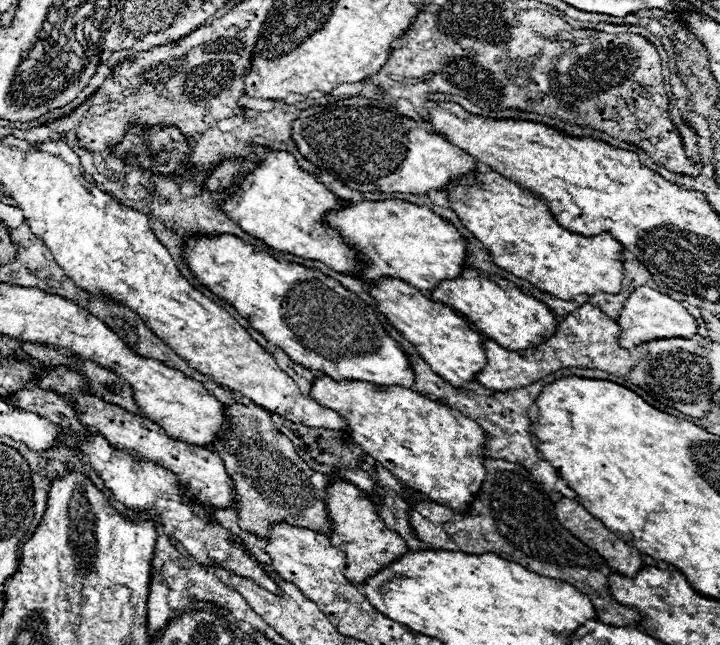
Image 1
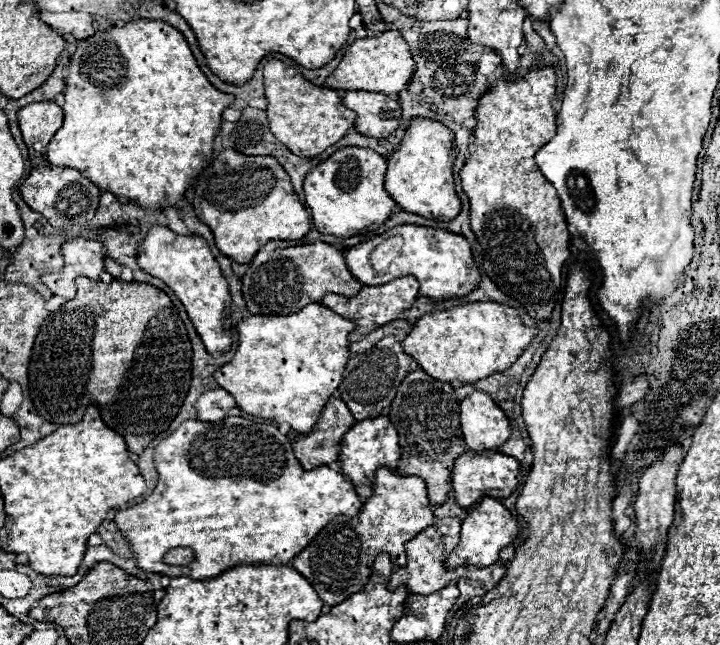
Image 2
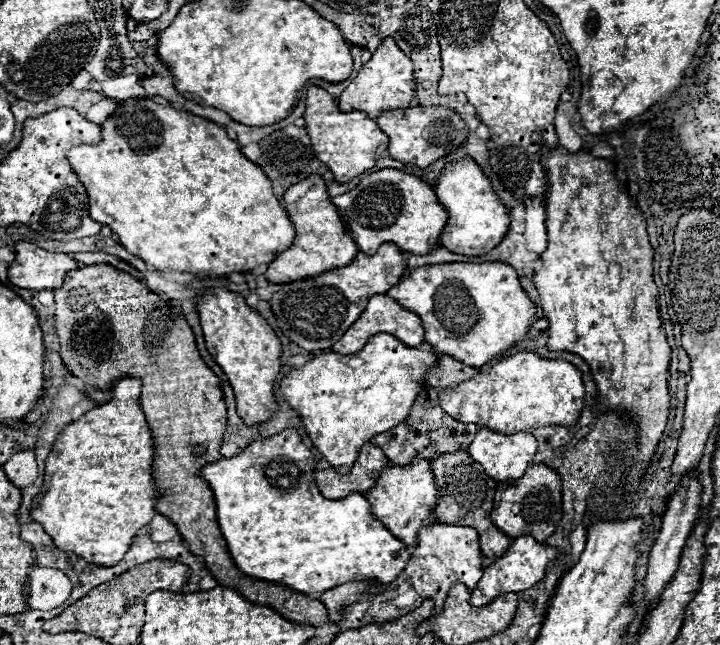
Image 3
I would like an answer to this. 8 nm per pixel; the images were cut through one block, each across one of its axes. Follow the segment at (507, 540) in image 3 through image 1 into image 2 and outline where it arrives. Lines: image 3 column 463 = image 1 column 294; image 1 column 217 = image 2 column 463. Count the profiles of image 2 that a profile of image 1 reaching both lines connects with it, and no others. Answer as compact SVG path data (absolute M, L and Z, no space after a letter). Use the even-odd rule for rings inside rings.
M422 368L408 372L402 380L396 398L390 406L390 420L394 422L400 434L402 458L396 466L396 472L402 476L420 476L426 482L426 492L432 504L442 504L452 492L450 470L454 460L468 452L466 442L462 440L460 422L458 422L460 402L454 394L454 388L448 382L440 382L428 376Z

